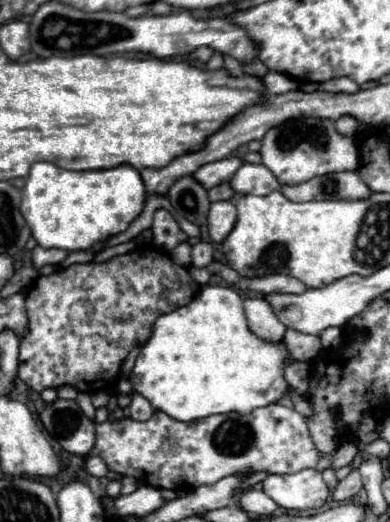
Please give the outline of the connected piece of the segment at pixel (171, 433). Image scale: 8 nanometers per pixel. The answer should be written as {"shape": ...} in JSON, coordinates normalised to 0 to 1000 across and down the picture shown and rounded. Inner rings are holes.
{"shape":[[[203,753],[192,768],[208,787],[238,803],[249,826],[249,849],[223,875],[249,872],[285,902],[408,937],[459,937],[469,929],[500,937],[515,929],[546,929],[582,910],[633,902],[762,906],[808,895],[823,875],[792,833],[787,803],[721,772],[664,780],[638,795],[541,795],[490,810],[449,807],[418,787],[397,787],[382,807],[315,799],[305,807],[249,810],[228,757]]]}

